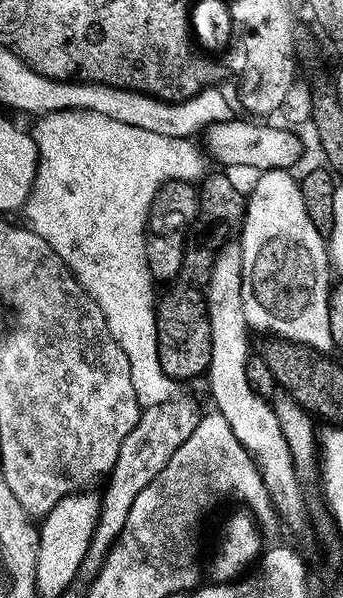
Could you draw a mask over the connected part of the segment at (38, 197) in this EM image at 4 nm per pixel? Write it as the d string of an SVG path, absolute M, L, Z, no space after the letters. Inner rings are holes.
M90 110L47 112L34 124L30 135L36 144L36 177L28 203L22 209L23 215L28 215L27 227L60 255L77 282L98 302L114 342L122 346L122 354L130 362L130 382L134 382L134 394L140 405L148 408L165 403L173 399L174 382L162 370L156 349L158 291L148 268L148 211L158 190L168 181L196 182L205 175L205 153L195 139L187 136L170 138L166 134L154 134L142 130L142 126L129 126Z

